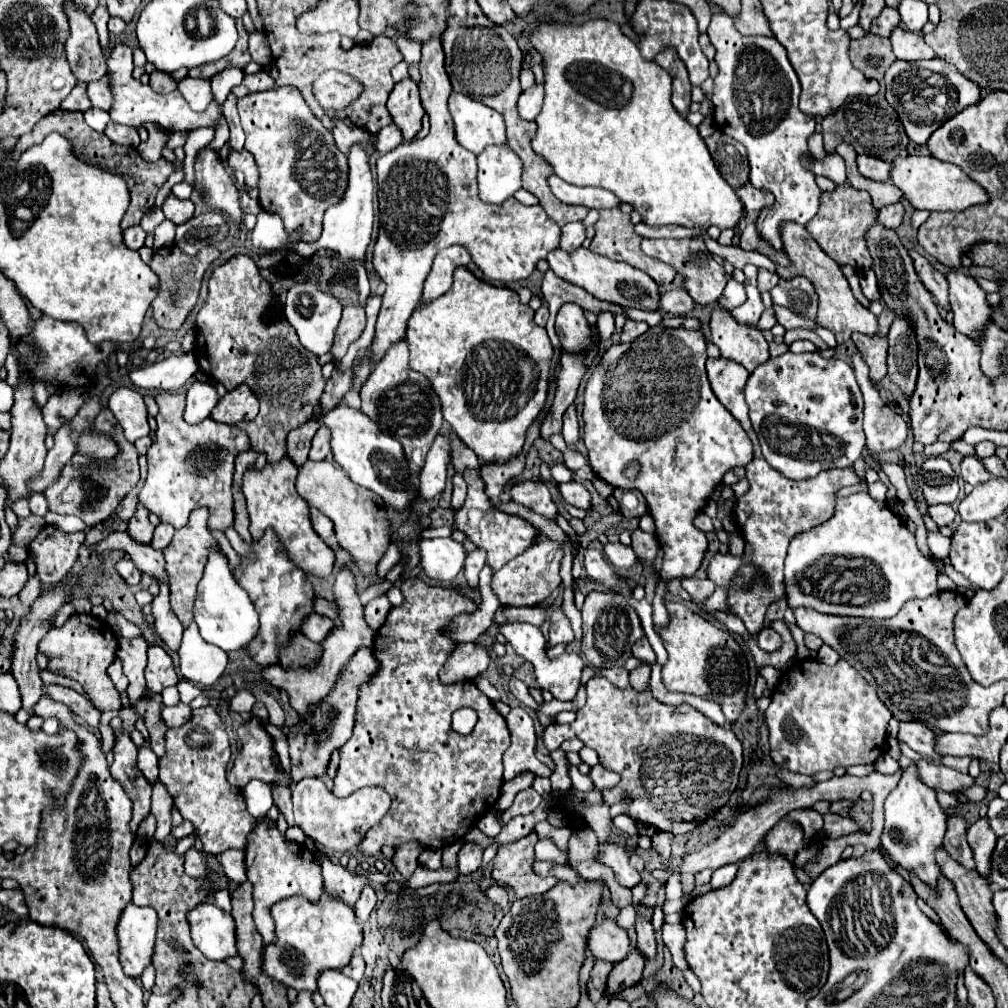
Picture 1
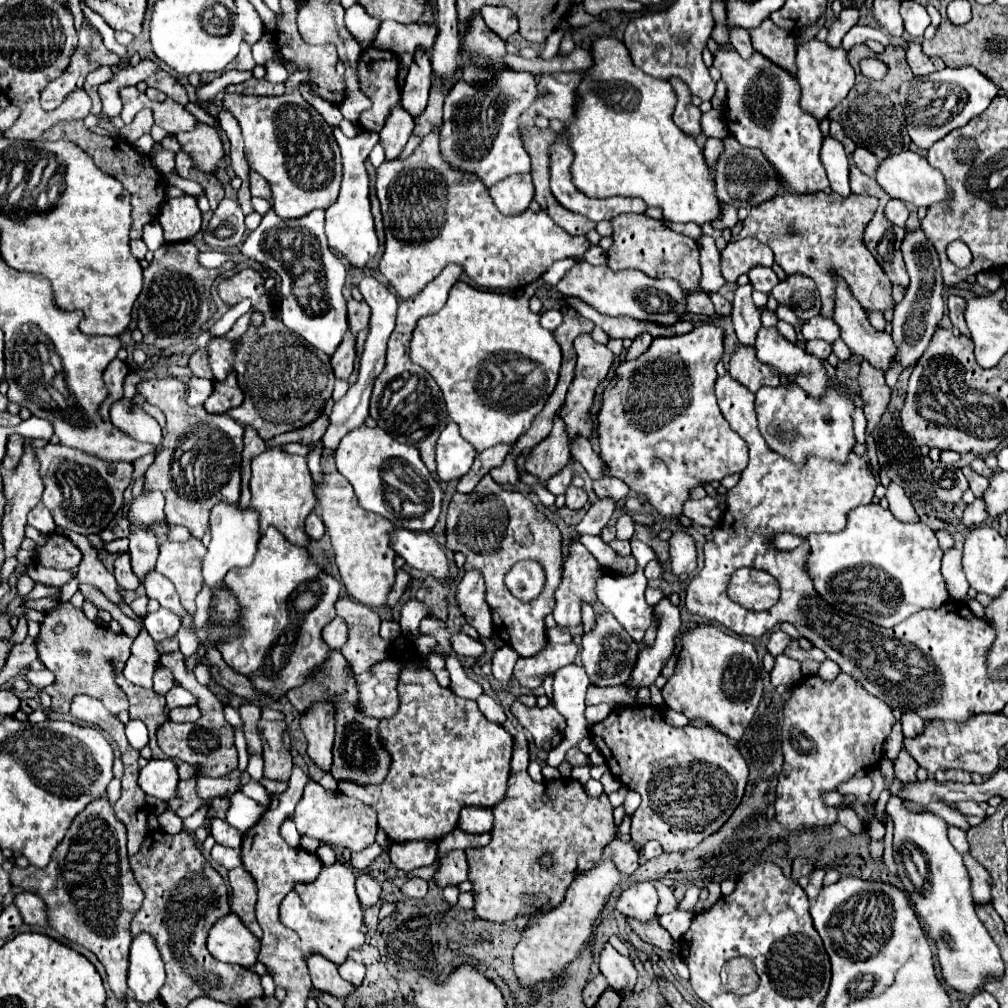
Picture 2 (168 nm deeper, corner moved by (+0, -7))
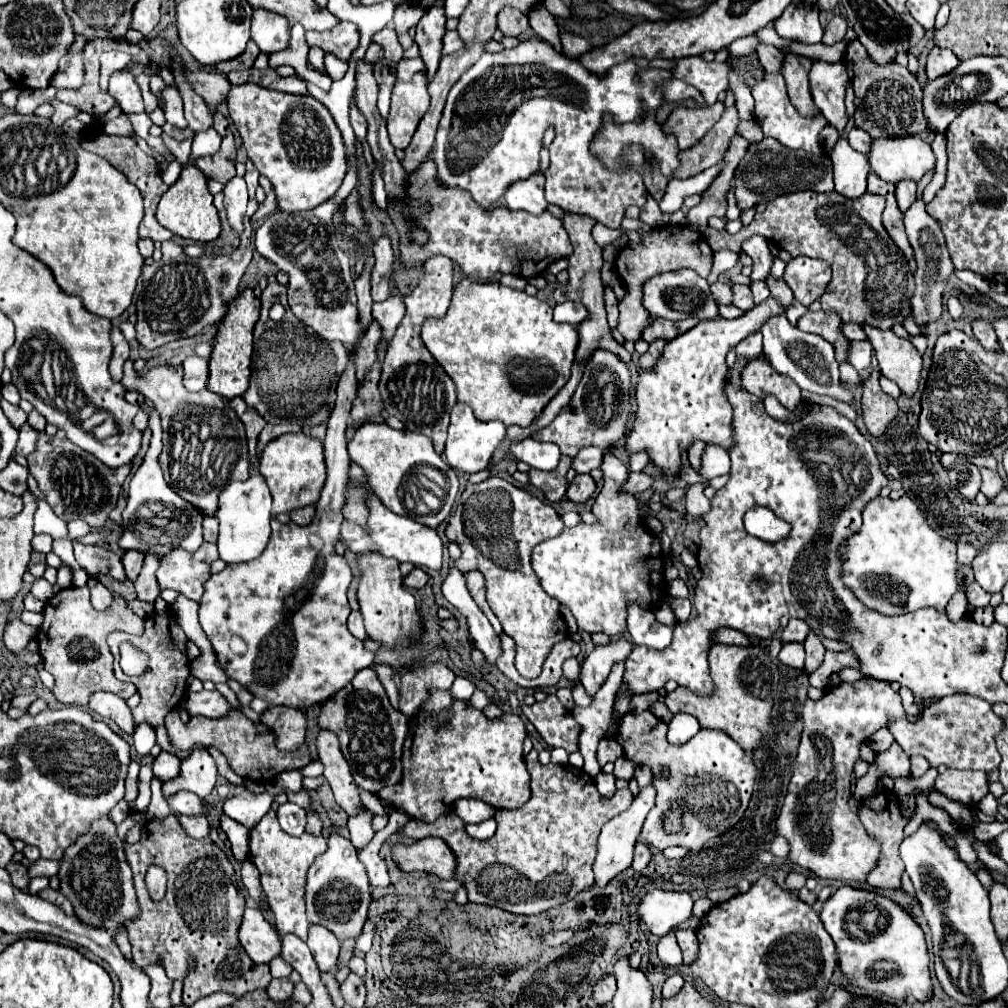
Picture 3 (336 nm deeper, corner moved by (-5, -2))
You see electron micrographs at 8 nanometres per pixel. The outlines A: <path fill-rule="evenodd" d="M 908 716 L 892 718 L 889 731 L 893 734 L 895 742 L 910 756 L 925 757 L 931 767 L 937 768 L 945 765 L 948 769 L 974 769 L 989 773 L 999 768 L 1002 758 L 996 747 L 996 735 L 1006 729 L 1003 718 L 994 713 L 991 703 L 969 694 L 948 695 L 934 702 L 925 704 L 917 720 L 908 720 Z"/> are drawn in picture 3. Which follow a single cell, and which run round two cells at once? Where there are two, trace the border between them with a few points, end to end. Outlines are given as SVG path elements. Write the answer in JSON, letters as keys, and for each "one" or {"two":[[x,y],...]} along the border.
{"A":"one"}

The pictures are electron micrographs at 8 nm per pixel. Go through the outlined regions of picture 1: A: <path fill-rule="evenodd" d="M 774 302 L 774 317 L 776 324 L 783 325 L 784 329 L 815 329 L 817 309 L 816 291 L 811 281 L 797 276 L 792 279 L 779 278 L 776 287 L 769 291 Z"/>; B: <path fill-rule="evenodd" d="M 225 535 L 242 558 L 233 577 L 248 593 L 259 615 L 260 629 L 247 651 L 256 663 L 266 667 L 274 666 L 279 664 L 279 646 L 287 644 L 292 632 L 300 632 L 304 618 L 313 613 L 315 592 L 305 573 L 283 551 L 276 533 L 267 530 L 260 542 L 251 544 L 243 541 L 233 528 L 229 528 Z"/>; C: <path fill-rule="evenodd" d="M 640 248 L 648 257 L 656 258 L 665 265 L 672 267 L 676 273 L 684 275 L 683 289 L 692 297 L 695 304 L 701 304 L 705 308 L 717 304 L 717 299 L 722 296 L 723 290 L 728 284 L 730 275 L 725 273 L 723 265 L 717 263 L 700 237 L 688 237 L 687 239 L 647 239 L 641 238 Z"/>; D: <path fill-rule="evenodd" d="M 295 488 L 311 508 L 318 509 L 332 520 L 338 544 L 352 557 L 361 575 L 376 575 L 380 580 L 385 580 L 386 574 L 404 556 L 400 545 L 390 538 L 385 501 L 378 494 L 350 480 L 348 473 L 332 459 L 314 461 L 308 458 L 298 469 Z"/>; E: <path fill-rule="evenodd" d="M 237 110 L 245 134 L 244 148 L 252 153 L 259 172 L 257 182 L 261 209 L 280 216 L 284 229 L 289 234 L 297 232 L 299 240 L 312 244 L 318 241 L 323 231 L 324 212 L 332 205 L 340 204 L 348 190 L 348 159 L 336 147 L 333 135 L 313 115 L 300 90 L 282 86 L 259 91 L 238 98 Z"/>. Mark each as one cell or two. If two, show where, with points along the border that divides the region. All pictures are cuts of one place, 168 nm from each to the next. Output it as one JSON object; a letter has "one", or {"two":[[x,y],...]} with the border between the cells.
{"A":{"two":[[774,306],[785,306],[798,316],[814,320]]},"B":"one","C":"one","D":{"two":[[391,540],[376,564],[376,574]]},"E":"one"}

